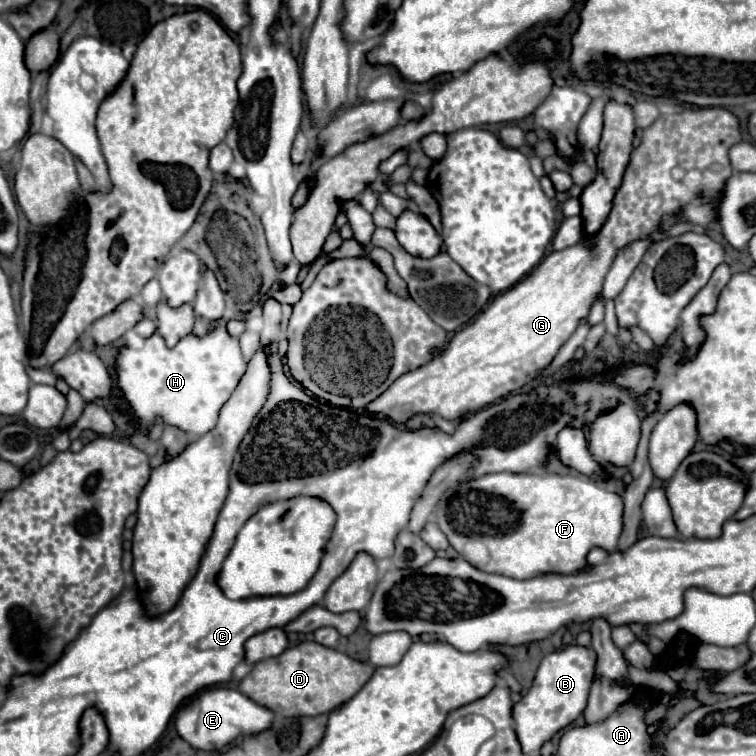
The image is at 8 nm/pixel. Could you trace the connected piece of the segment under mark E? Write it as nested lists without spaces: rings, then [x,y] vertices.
[[[207,688],[199,692],[193,700],[189,700],[177,714],[175,714],[175,730],[177,734],[189,742],[197,750],[221,750],[239,734],[253,734],[267,730],[271,726],[273,714],[259,706],[257,702],[249,700],[245,694],[231,690],[231,688]]]

